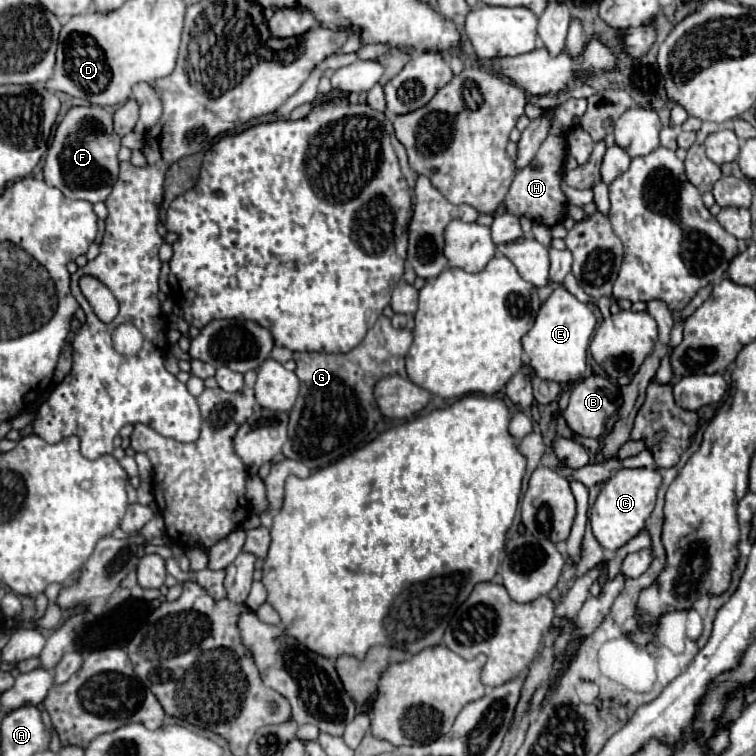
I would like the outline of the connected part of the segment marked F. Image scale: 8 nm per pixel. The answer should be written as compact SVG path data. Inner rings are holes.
M75 106L59 122L53 142L49 146L43 174L49 186L59 188L67 198L87 200L91 204L105 202L113 184L119 176L119 158L121 136L113 130L113 114L101 106ZM85 126L101 126L103 130L85 130Z

